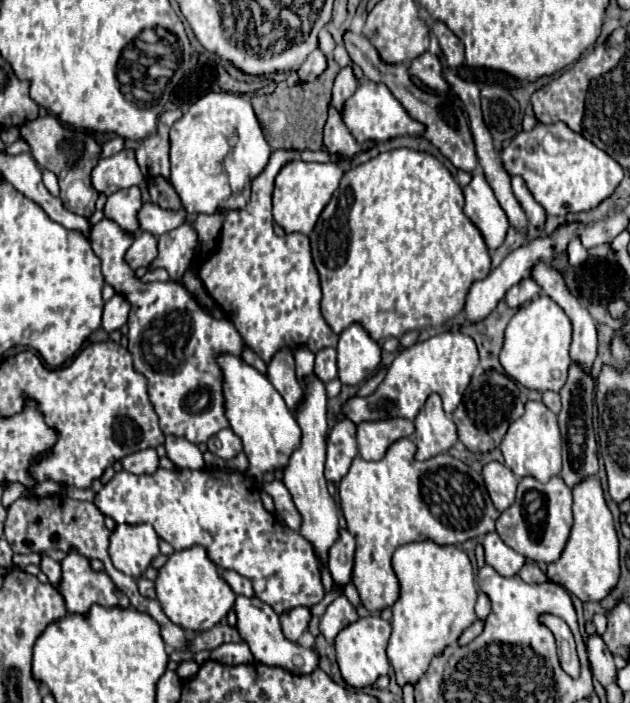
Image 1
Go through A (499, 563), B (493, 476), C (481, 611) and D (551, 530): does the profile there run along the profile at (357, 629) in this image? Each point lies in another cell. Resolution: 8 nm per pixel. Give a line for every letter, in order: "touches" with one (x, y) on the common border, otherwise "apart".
A: apart
B: apart
C: apart
D: apart

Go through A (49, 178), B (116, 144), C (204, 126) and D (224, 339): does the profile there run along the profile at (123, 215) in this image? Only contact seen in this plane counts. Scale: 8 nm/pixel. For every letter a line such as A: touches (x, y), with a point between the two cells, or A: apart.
A: apart
B: apart
C: apart
D: touches (119, 225)

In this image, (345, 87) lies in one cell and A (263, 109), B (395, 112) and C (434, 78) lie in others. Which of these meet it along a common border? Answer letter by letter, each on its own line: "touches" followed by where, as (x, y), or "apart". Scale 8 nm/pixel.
A: touches (332, 85)
B: touches (350, 97)
C: apart

